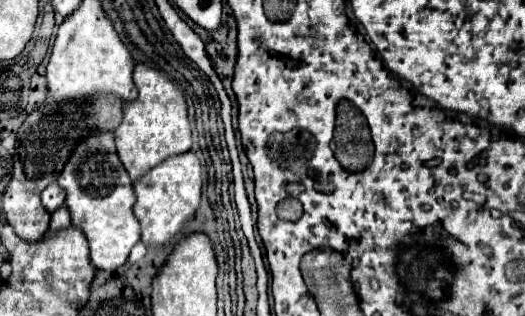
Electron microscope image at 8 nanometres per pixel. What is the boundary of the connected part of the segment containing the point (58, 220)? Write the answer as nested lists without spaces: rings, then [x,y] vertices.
[[[59,207],[57,213],[51,215],[51,219],[53,219],[53,221],[51,221],[51,229],[49,229],[49,233],[59,233],[59,231],[63,231],[63,229],[67,229],[67,227],[71,225],[67,207]]]

